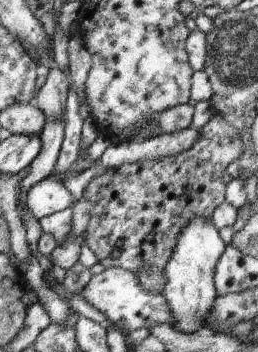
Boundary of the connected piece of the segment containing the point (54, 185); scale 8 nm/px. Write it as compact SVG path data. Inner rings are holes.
M47 177L27 190L25 201L27 208L33 214L32 218L40 221L43 217L68 208L72 204L72 196L62 181Z

